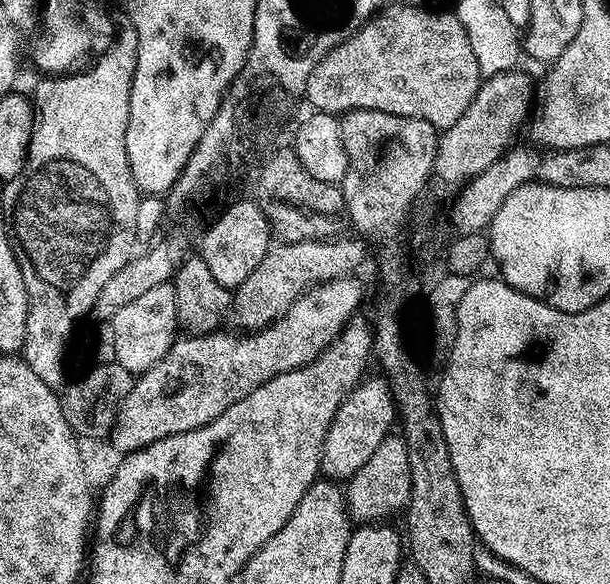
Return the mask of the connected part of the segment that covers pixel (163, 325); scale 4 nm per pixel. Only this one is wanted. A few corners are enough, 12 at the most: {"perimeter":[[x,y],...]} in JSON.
{"perimeter":[[172,282],[112,319],[115,357],[134,377],[178,338]]}

